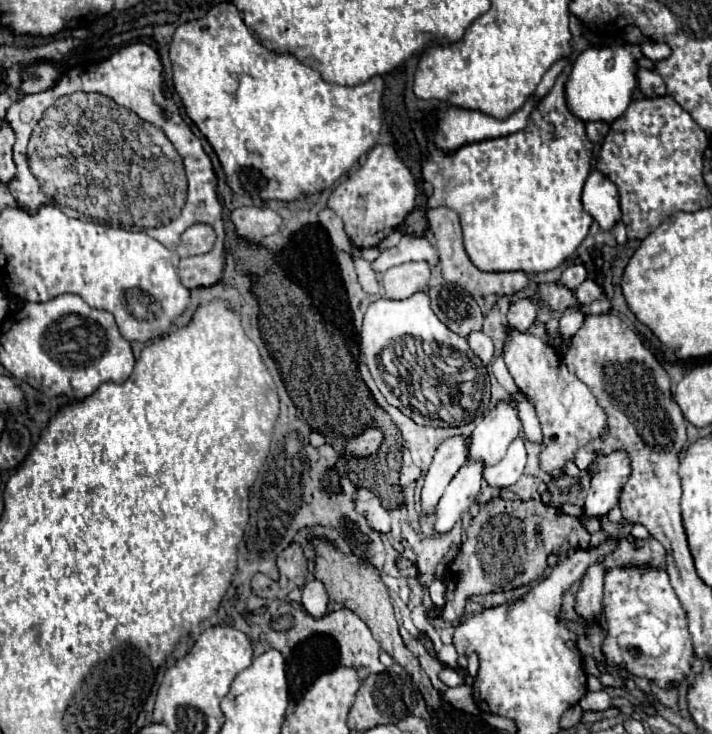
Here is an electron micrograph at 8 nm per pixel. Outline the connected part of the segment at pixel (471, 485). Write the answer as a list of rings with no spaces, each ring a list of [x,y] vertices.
[[[467,461],[457,471],[457,475],[437,503],[437,533],[449,531],[457,521],[461,521],[461,515],[469,509],[469,505],[477,499],[481,491],[483,471],[485,465],[479,465],[479,461]]]

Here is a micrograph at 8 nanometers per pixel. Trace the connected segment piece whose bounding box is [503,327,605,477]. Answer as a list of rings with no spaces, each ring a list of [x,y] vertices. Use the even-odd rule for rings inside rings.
[[[507,327],[503,359],[517,387],[535,403],[535,411],[543,429],[541,469],[553,477],[559,477],[565,471],[565,461],[573,459],[573,453],[579,447],[603,433],[605,413],[597,405],[597,399],[587,389],[587,385],[571,375],[567,367],[561,369],[561,355],[539,337]]]

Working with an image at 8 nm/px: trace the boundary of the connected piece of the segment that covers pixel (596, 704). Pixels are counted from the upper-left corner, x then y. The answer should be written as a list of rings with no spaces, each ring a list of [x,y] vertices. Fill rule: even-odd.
[[[589,691],[581,701],[579,701],[579,707],[583,711],[605,711],[609,707],[613,707],[613,699],[607,691]]]

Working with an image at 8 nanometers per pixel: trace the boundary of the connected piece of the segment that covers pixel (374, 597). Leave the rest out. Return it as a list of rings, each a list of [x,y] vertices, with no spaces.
[[[313,541],[313,545],[317,549],[313,575],[315,575],[315,579],[319,579],[327,587],[329,599],[339,603],[339,605],[347,605],[347,609],[351,609],[353,613],[359,613],[359,617],[363,617],[365,625],[371,629],[373,637],[379,639],[381,647],[411,675],[411,679],[415,681],[415,685],[423,693],[427,705],[431,709],[439,709],[441,707],[439,691],[435,691],[431,681],[427,677],[423,677],[425,673],[423,673],[417,657],[405,647],[405,643],[403,643],[403,639],[399,635],[399,629],[397,629],[397,621],[395,621],[395,615],[393,615],[393,607],[391,607],[391,601],[389,601],[387,587],[379,579],[377,571],[371,565],[363,563],[359,557],[343,557],[339,551],[331,549],[325,541]]]

